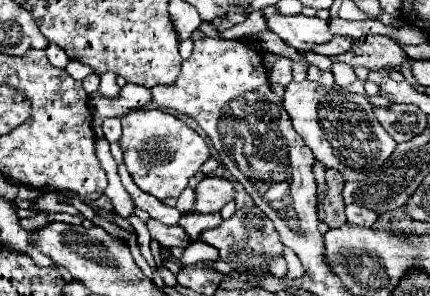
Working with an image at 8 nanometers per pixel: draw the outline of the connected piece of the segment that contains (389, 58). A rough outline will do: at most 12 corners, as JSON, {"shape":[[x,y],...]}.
{"shape":[[389,37],[355,39],[347,53],[330,57],[381,71],[401,67],[405,51]]}

